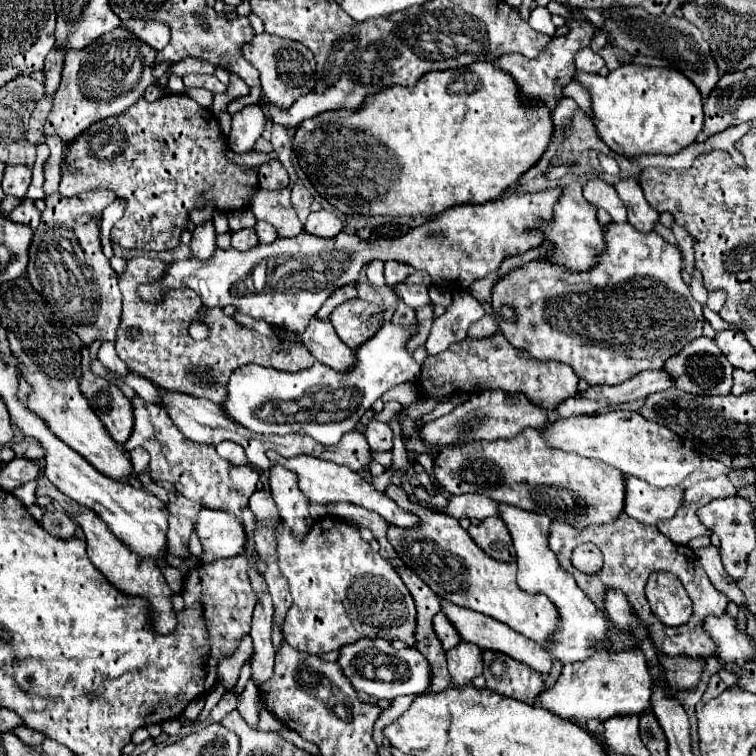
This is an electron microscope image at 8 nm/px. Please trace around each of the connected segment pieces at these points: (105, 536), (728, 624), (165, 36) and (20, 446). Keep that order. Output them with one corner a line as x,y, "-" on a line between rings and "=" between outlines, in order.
47,477
37,479
37,495
47,495
53,501
57,501
65,509
65,513
69,513
71,519
75,519
75,523
79,523
83,527
85,539
87,539
87,555
89,555
91,563
109,579
109,583
113,583
115,587
119,587
127,595
141,595
143,599
149,599
151,611
153,611
155,631
157,633
171,633
175,629
175,623
177,623
173,607
171,607
171,595
173,593
171,593
159,565
151,557
135,555
129,547
125,547
123,541
113,537
113,533
109,531
105,521
101,521
101,517
95,515
95,511
89,511
87,507
81,507
79,503
73,503
67,495
61,495
61,491
57,491
57,487
53,487
=
729,615
723,617
709,617
705,619
705,631
713,635
717,643
717,655
725,663
737,663
745,665
753,661
753,647
751,645
741,645
747,639
747,633
739,633
735,629
735,619
=
133,19
133,21
127,21
125,27
129,27
141,41
149,43
155,51
161,51
171,39
169,25
161,23
161,21
139,21
139,19
=
23,437
19,443
13,443
11,449
17,453
17,457
27,457
27,459
41,459
43,457
41,443
31,437

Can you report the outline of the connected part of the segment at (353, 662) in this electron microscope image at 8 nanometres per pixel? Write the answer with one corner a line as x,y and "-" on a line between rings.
361,639
349,647
341,649
339,665
345,675
349,675
357,691
365,691
375,699
395,699
403,695
421,695
429,691
431,669
425,655
417,649
395,651
385,639

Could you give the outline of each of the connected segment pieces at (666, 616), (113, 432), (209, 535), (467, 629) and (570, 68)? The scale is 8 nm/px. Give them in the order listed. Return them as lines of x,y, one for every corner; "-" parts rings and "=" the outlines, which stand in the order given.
657,571
657,575
651,575
645,585
645,595
651,603
653,615
665,625
677,627
691,617
691,599
681,581
671,573
=
93,373
83,375
81,391
91,401
95,413
103,419
103,425
109,431
109,435
115,439
115,443
123,445
133,431
131,399
125,397
119,387
=
201,509
197,515
195,531
203,545
201,561
217,561
223,557
241,555
245,551
247,533
241,519
235,515
=
445,599
441,601
441,605
443,605
443,613
445,613
447,619
455,625
455,629
459,631
459,635
461,635
463,641
477,643
481,649
501,651
501,653
505,653
505,655
509,655
509,657
513,657
513,659
517,659
517,661
533,667
533,671
537,671
537,673
543,675
543,677
551,673
551,669
553,669
553,657
551,657
549,651
547,651
543,645
539,645
537,641
531,641
531,639
519,635
517,631
509,629
505,623
501,623
501,621
497,621
497,619
493,619
493,617
487,617
487,615
483,615
483,613
477,613
477,611
471,611
471,609
465,609
465,607
457,607
457,605
453,605
453,603
445,603
=
571,9
571,13
577,19
583,19
583,23
581,21
569,21
567,23
571,27
569,33
565,37
553,37
537,59
527,59
527,57
519,57
515,53
509,53
509,55
501,55
501,59
497,61
497,67
501,67
503,71
507,71
509,75
513,75
517,79
517,85
519,85
523,97
541,99
545,105
549,105
549,109
553,109
557,99
563,97
561,87
573,81
573,71
575,71
573,57
575,57
575,53
583,47
589,47
589,41
595,33
593,23
585,21
585,17
577,9

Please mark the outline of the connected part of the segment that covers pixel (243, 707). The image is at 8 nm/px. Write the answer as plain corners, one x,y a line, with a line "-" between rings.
253,681
247,683
243,695
241,695
241,701
239,701
239,707
237,711
241,713
241,717
247,721
249,727
257,727
259,723
259,705
257,705
257,687
253,685

